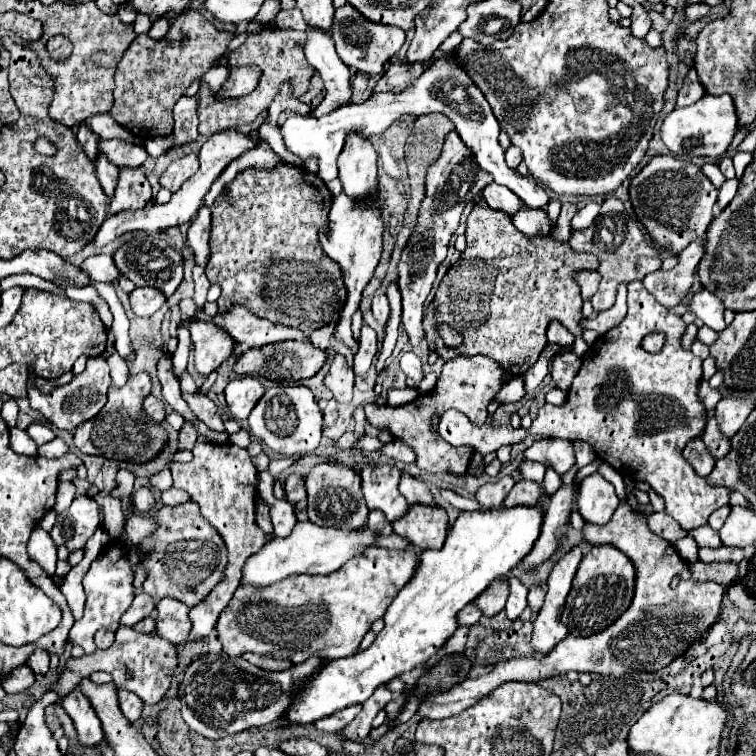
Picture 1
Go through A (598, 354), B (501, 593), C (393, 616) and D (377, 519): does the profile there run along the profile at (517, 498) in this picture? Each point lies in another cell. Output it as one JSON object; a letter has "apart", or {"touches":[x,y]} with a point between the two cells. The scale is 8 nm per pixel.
{"A":"apart","B":"apart","C":{"touches":[519,505]},"D":"apart"}

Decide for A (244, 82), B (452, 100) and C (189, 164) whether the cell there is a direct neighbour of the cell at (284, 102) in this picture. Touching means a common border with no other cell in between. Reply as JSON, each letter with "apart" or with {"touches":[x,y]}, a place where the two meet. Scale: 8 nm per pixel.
{"A":"apart","B":{"touches":[302,114]},"C":"apart"}

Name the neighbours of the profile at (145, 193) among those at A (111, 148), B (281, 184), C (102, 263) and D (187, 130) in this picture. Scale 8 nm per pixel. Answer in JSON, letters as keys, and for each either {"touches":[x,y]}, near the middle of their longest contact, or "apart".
{"A":{"touches":[130,167]},"B":"apart","C":"apart","D":"apart"}

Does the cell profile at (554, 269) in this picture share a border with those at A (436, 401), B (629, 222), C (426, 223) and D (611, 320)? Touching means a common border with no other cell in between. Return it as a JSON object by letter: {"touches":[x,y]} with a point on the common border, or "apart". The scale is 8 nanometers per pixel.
{"A":{"touches":[482,355]},"B":{"touches":[586,252]},"C":{"touches":[423,325]},"D":{"touches":[580,323]}}

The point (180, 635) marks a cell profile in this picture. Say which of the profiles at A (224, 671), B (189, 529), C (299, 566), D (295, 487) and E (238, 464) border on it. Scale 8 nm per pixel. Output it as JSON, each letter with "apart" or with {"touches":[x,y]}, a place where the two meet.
{"A":"apart","B":{"touches":[175,599]},"C":"apart","D":"apart","E":{"touches":[190,621]}}

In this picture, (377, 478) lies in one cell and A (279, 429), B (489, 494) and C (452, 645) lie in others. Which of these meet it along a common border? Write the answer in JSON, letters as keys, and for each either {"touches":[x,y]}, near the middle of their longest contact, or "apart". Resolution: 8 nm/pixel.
{"A":"apart","B":"apart","C":"apart"}

